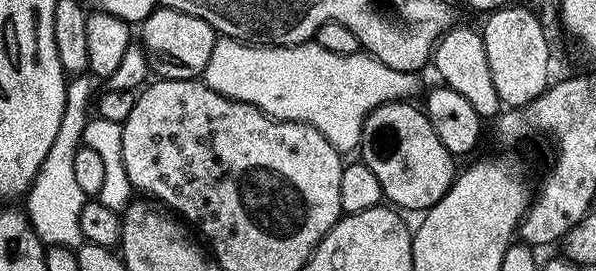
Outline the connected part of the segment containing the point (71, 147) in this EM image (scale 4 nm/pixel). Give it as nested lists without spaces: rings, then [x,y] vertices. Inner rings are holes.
[[[72,75],[65,88],[64,112],[60,120],[59,131],[39,172],[24,195],[24,213],[37,237],[46,247],[82,245],[83,239],[79,228],[79,212],[85,207],[87,196],[76,183],[75,152],[80,149],[82,142],[90,146],[99,156],[103,156],[103,188],[99,201],[107,208],[118,212],[124,211],[131,201],[131,187],[127,168],[123,168],[123,140],[121,139],[121,123],[103,120],[93,116],[85,126],[85,80],[84,75]],[[85,130],[85,139],[81,139]]]

